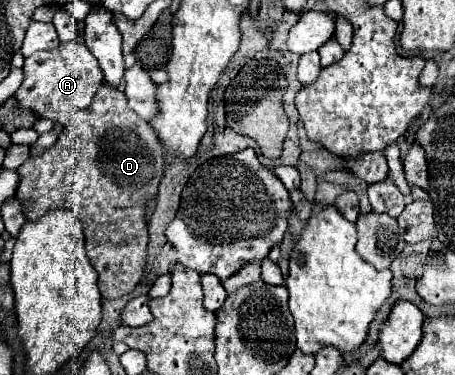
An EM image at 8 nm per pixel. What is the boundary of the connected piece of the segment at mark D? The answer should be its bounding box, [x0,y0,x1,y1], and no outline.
[16,83,166,299]

